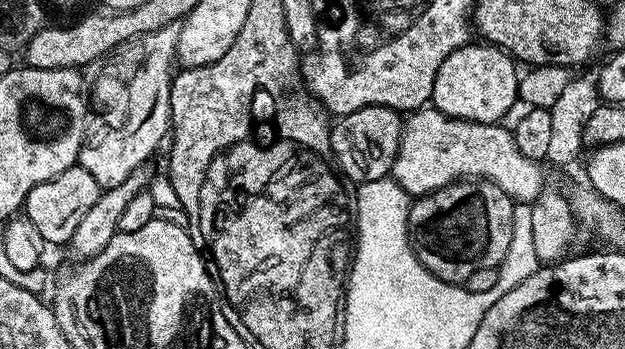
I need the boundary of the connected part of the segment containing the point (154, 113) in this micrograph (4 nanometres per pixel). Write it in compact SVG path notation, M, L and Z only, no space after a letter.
M171 24L162 30L142 34L139 38L128 41L127 44L118 45L115 50L103 57L102 63L95 69L97 70L96 88L100 91L96 100L101 104L101 108L97 116L95 113L94 123L84 133L78 164L94 177L94 182L98 182L101 190L118 186L118 182L126 182L130 174L141 171L145 167L144 163L159 150L160 143L164 140L164 144L169 135L170 90L179 33L179 27Z

